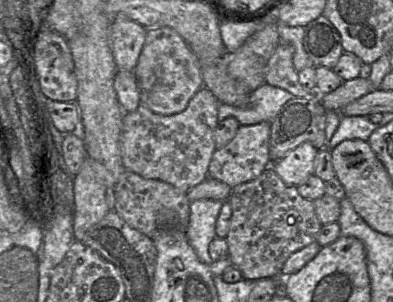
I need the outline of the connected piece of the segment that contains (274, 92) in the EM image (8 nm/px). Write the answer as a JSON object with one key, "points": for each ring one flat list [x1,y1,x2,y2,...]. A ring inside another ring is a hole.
{"points":[[264,83,250,93,249,102,245,107,235,107,220,104,218,109,218,121,228,117,234,117,242,126,250,126,261,122,271,122,281,108,295,98,288,91]]}

